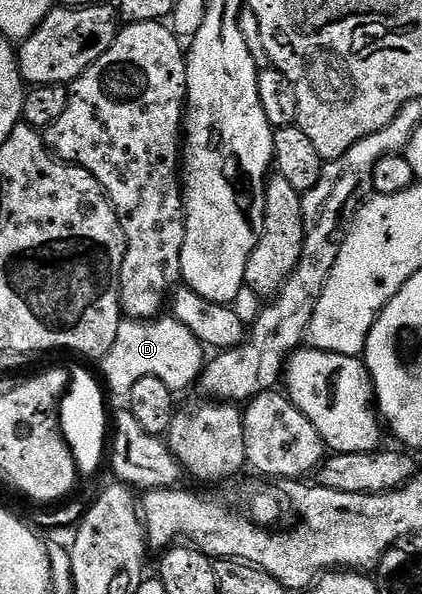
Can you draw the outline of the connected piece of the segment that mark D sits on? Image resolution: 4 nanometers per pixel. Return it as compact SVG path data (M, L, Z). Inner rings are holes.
M162 315L151 321L122 320L119 332L115 334L115 343L111 343L111 351L99 361L104 388L121 399L128 398L131 387L135 387L139 379L148 377L167 383L167 387L174 391L188 385L196 386L206 364L206 346L172 315Z

